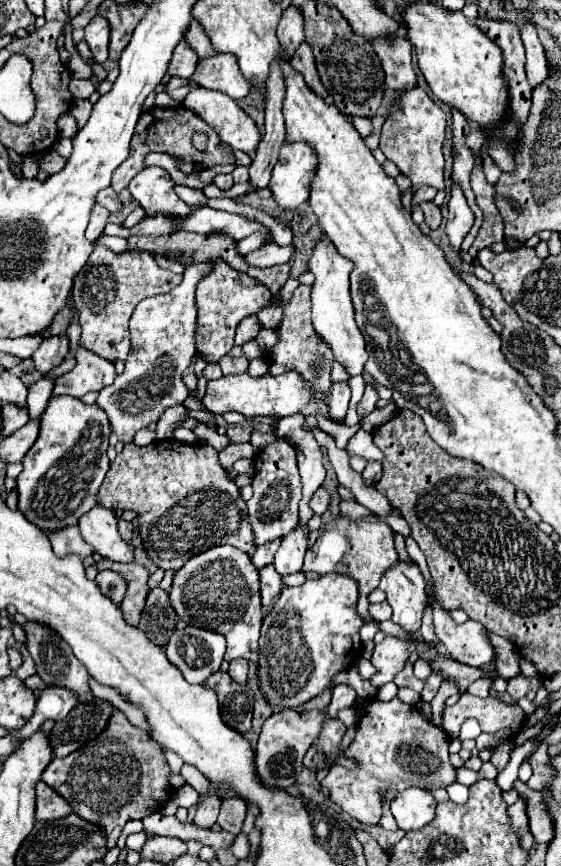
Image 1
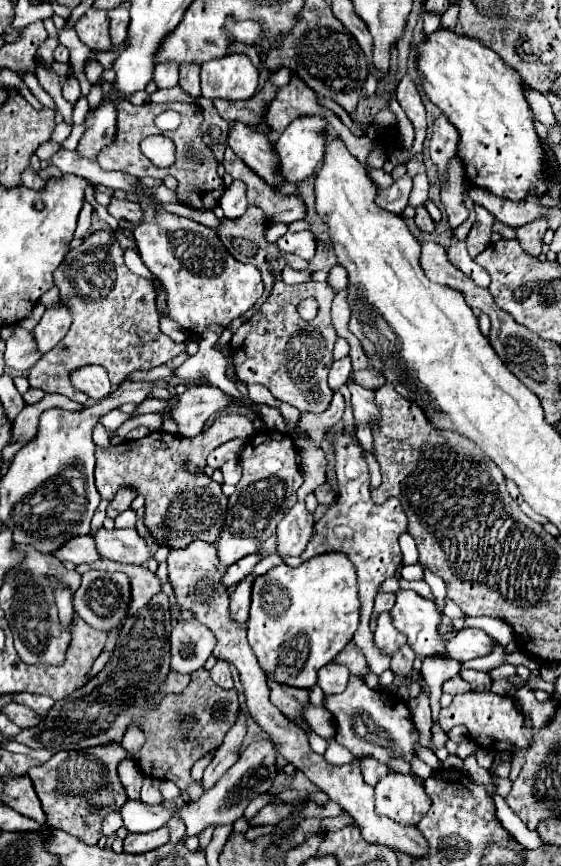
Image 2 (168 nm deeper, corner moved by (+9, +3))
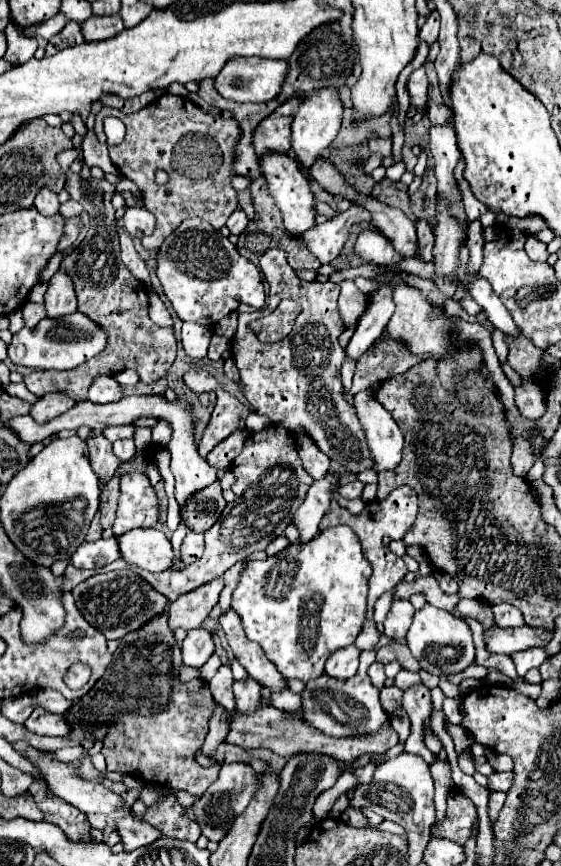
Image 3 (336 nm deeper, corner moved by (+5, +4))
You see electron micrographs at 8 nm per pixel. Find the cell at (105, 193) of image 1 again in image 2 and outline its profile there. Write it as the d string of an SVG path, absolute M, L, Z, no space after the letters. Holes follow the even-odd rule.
M112 198L110 206L108 206L108 212L110 212L118 222L122 222L122 224L120 224L122 230L134 230L136 226L140 226L142 208L140 208L138 204L134 204L134 202Z

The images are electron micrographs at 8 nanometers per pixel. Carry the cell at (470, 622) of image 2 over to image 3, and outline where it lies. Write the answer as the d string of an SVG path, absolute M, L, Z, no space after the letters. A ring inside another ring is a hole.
M426 603L422 609L414 613L414 621L406 639L412 655L420 661L422 669L426 669L432 675L444 677L444 673L460 673L470 663L474 663L474 643L468 623L456 615L450 615L444 609L432 607L430 603Z

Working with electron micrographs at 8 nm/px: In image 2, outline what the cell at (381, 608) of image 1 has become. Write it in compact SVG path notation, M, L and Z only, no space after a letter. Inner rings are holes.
M380 592L380 594L376 596L376 604L374 604L374 612L376 612L376 614L388 612L388 610L392 608L392 604L396 602L396 598L394 598L394 596L396 596L394 592Z

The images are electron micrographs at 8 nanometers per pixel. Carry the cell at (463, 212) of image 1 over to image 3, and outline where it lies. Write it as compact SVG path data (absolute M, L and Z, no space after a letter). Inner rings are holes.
M428 101L426 111L428 111L428 117L430 117L432 125L448 125L448 123L452 123L452 109L446 107L444 103L438 105L434 101Z

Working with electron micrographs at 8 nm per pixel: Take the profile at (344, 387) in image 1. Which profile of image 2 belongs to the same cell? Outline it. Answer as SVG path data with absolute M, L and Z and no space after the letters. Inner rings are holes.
M344 356L340 360L336 360L330 368L330 376L328 376L328 384L332 390L338 390L346 380L348 380L348 374L352 372L352 358L350 356Z

